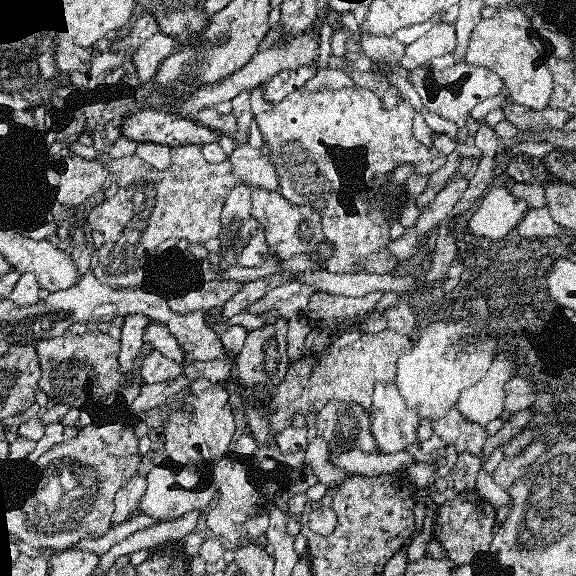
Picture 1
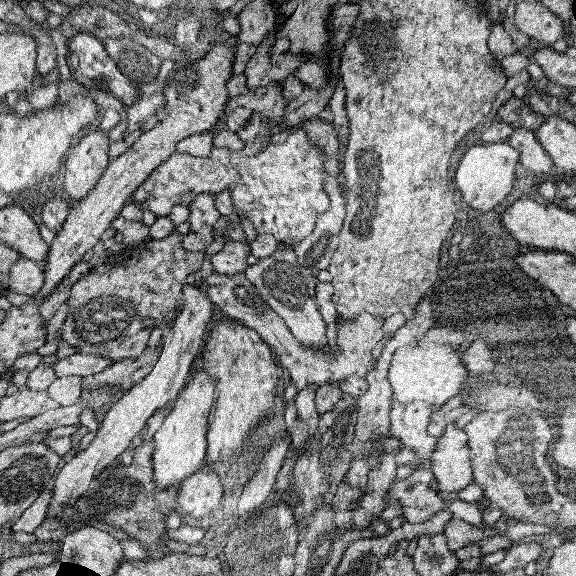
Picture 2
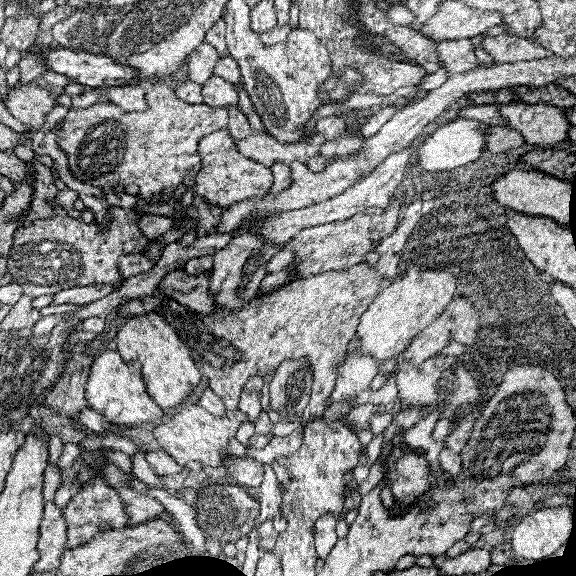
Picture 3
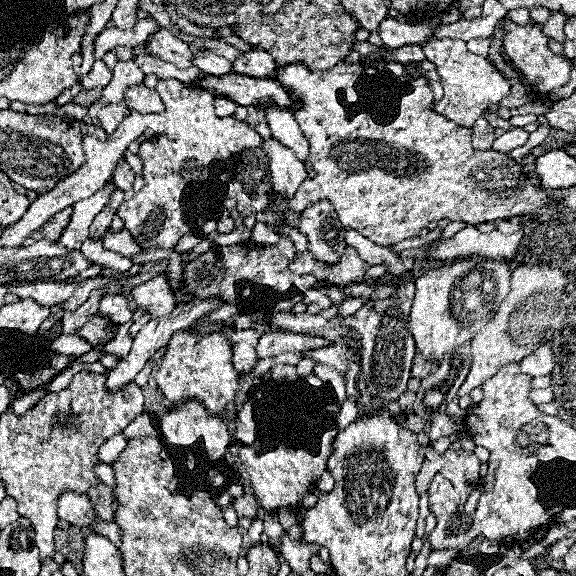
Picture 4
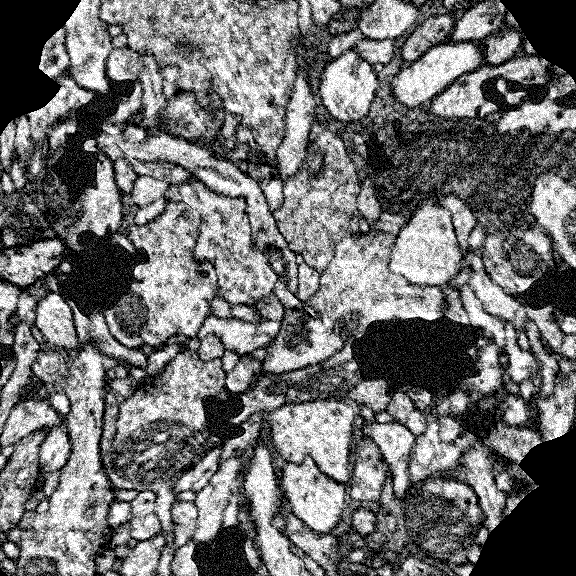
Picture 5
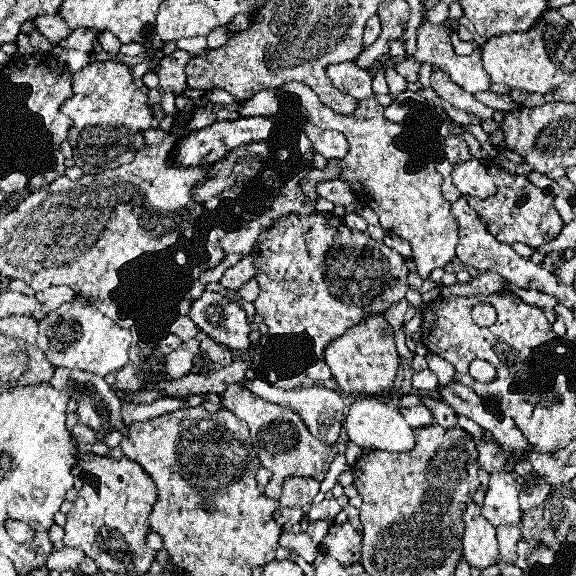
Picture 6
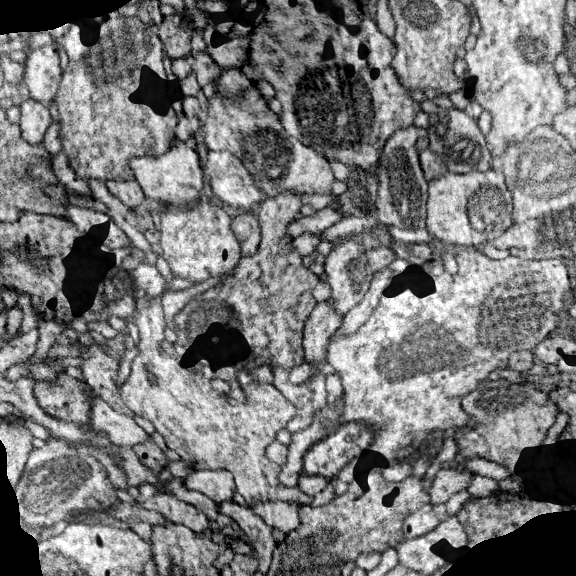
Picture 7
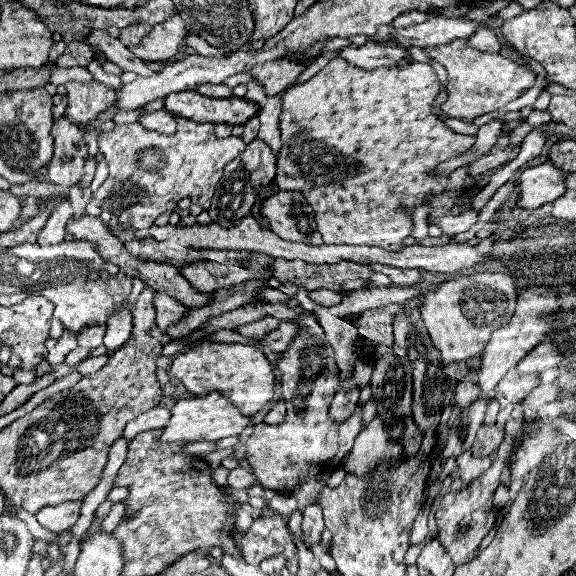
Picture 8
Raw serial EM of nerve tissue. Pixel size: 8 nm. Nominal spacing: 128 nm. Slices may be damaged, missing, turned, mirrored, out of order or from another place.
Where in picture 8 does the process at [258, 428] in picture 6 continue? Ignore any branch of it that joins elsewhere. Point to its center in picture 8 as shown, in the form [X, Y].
[279, 457]

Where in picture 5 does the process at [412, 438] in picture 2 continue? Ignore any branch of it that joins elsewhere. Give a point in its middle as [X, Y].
[358, 292]

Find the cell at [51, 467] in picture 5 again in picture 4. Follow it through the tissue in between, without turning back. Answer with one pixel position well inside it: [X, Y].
[74, 235]

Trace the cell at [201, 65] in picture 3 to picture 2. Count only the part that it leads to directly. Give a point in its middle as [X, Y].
[238, 86]

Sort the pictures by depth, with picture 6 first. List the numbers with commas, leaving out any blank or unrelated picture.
6, 7, 4, 8, 1, 3, 5, 2

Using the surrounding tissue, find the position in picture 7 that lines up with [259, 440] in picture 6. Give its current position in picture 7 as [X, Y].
[289, 140]

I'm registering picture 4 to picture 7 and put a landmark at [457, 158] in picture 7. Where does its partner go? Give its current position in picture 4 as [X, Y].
[448, 352]

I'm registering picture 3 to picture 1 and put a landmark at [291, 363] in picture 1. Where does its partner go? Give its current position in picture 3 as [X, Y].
[253, 308]

